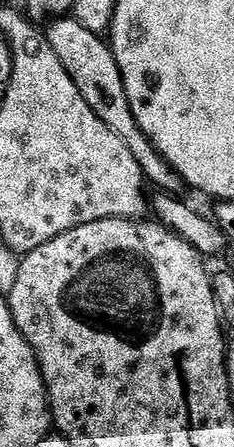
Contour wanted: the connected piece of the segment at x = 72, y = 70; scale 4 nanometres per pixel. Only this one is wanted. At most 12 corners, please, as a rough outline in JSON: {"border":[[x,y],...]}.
{"border":[[73,17],[45,32],[90,110],[144,178],[182,194],[179,174],[133,119],[108,42]]}

